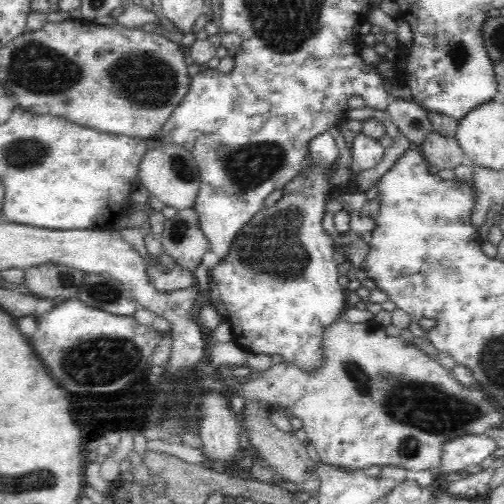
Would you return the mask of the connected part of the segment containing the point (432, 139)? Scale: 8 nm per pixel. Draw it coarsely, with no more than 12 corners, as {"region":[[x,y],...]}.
{"region":[[430,133],[421,151],[433,171],[465,163],[458,141]]}

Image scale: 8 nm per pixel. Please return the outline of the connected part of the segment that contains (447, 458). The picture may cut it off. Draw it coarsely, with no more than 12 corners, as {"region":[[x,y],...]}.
{"region":[[463,435],[443,445],[438,468],[446,478],[482,464],[497,449],[492,438]]}

